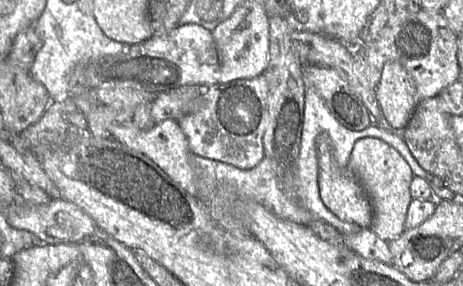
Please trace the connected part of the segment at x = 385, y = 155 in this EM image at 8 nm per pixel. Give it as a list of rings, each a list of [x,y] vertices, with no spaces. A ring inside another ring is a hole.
[[[378,138],[356,141],[350,154],[347,169],[359,180],[373,207],[370,229],[382,240],[389,242],[399,237],[405,229],[405,219],[412,196],[410,184],[413,172],[404,158],[393,147]]]

